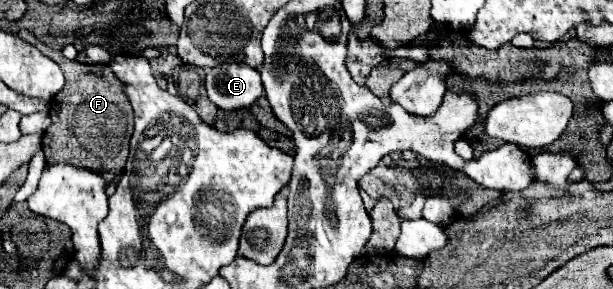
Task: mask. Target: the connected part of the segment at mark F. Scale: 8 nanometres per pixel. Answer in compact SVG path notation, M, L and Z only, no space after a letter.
M46 46L44 54L50 56L62 68L62 74L66 78L64 88L50 102L50 104L54 104L54 108L50 112L52 124L48 126L48 130L42 138L42 150L44 150L46 162L48 164L72 164L76 168L88 168L88 170L94 170L94 172L106 176L108 184L114 184L116 176L120 176L124 172L124 164L126 164L128 148L130 148L130 138L134 132L132 106L128 104L128 98L124 98L120 80L116 80L112 76L112 70L108 66L104 66L100 74L94 74L94 72L84 70L80 62L72 62L68 58L64 58L62 52L58 52L58 50L52 50Z

